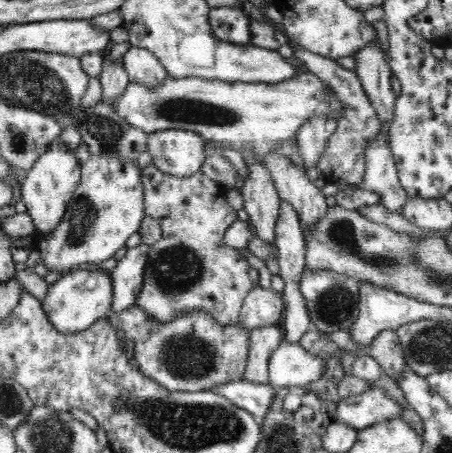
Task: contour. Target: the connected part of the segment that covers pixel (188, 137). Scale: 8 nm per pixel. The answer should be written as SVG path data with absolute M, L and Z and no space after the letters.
M160 130L149 134L147 150L159 170L186 178L201 171L206 158L205 142L200 134L190 130Z

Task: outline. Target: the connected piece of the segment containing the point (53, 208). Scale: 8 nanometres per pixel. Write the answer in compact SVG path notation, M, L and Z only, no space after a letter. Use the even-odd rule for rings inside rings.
M56 138L49 147L49 150L38 158L37 164L22 175L22 200L27 213L32 217L35 226L35 233L39 236L48 236L60 222L62 216L69 208L70 200L75 196L78 184L81 180L82 164L76 159L64 143Z

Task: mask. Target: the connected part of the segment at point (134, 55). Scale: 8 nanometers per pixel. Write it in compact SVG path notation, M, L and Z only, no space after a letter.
M131 46L122 56L122 63L130 81L157 87L169 74L159 58L150 50Z

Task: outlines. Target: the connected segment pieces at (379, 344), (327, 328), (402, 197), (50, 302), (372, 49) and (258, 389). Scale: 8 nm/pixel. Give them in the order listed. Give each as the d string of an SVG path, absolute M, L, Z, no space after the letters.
M382 330L377 334L368 346L366 354L377 360L383 373L392 380L400 378L400 374L407 370L404 351L394 330Z
M305 268L304 273L300 275L300 291L308 307L311 325L323 333L336 332L336 330L348 331L359 315L360 285L360 282L348 275L330 270L310 271Z
M378 134L366 146L366 172L360 185L354 189L370 190L381 197L380 204L390 212L401 213L408 196L399 182L393 153L389 146L389 136Z
M76 270L49 285L42 303L54 329L71 333L84 330L100 317L109 316L113 300L112 278L107 272Z
M378 38L355 53L353 58L357 64L356 74L366 91L366 97L376 109L381 124L392 124L397 96L390 85L391 66L386 61Z
M244 379L214 386L211 390L230 400L236 407L250 411L258 423L262 423L264 416L270 412L273 399L277 396L270 383L256 383Z

